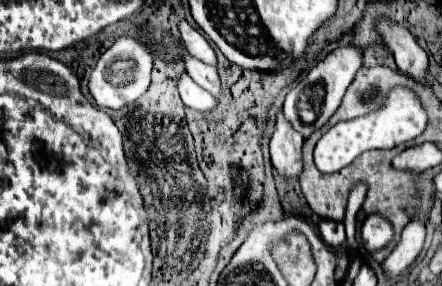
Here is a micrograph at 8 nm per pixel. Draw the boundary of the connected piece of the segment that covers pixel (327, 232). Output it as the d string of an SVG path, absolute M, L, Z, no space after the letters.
M320 222L320 234L328 246L334 250L342 248L344 244L344 224L342 222Z

